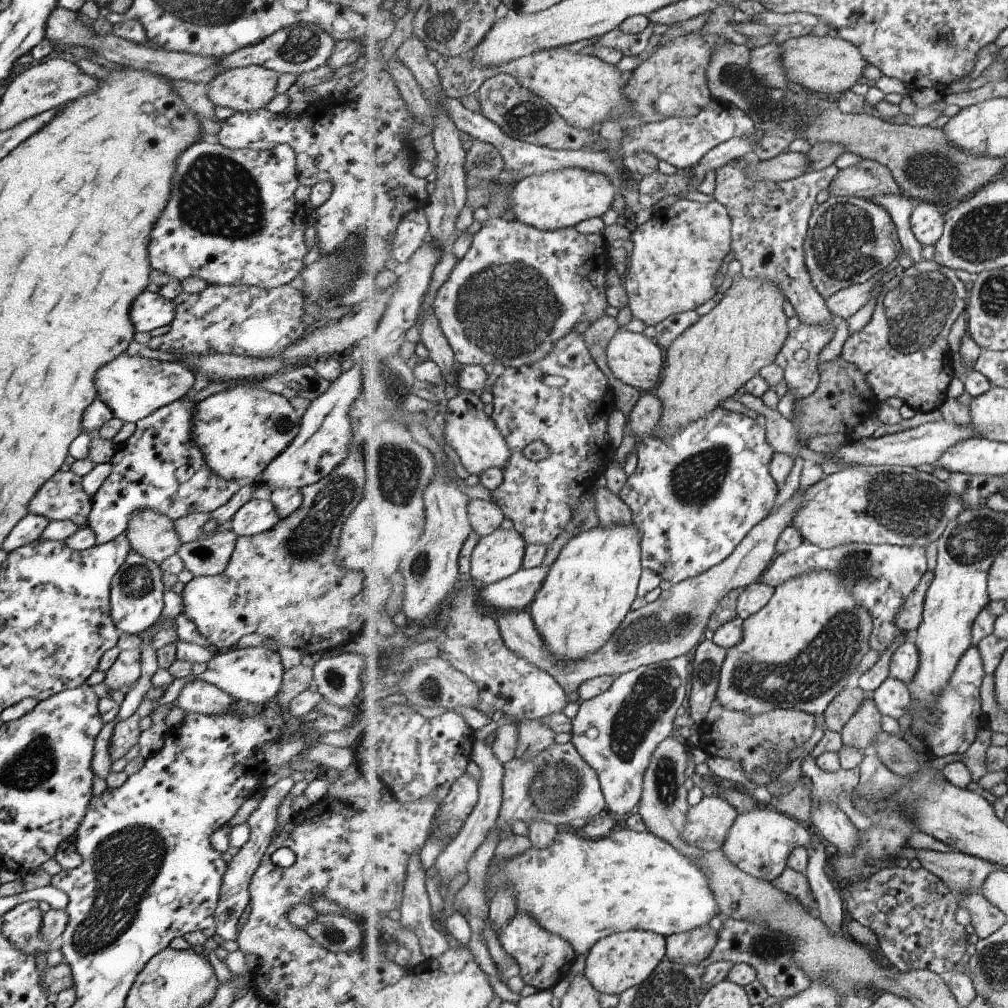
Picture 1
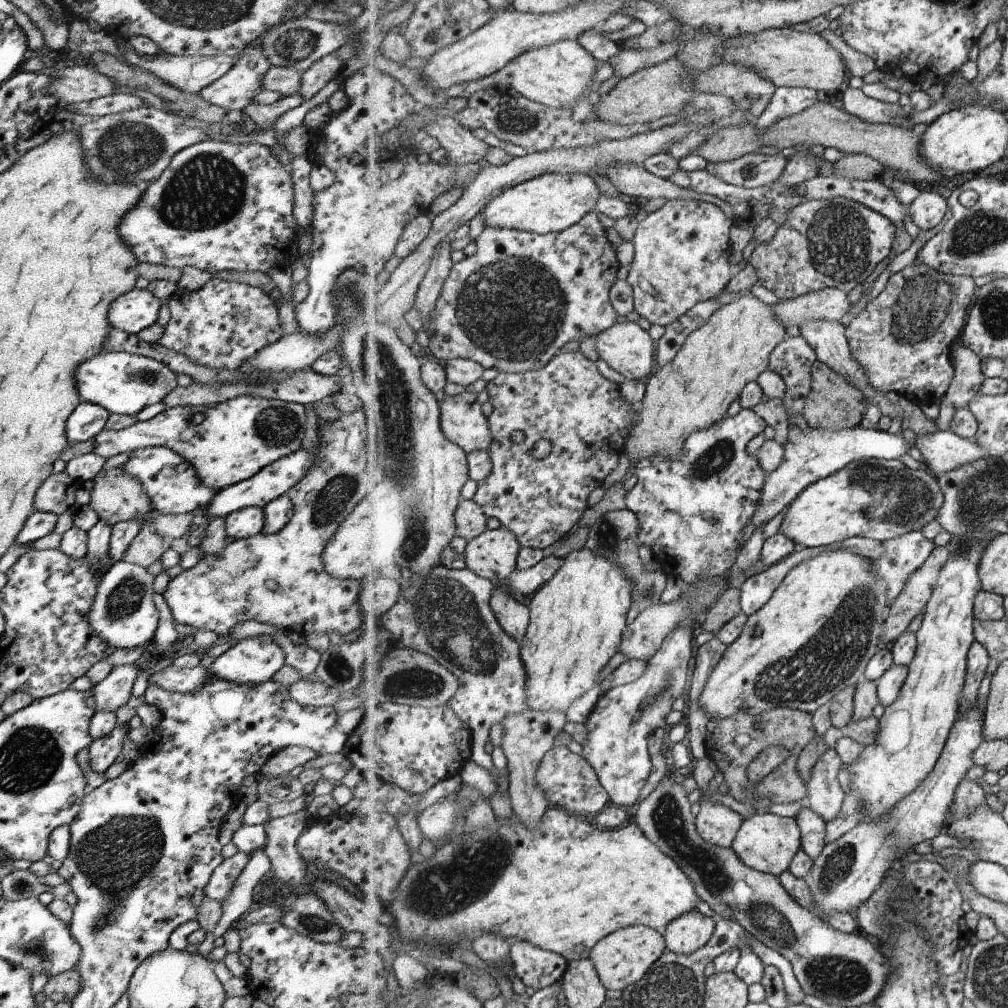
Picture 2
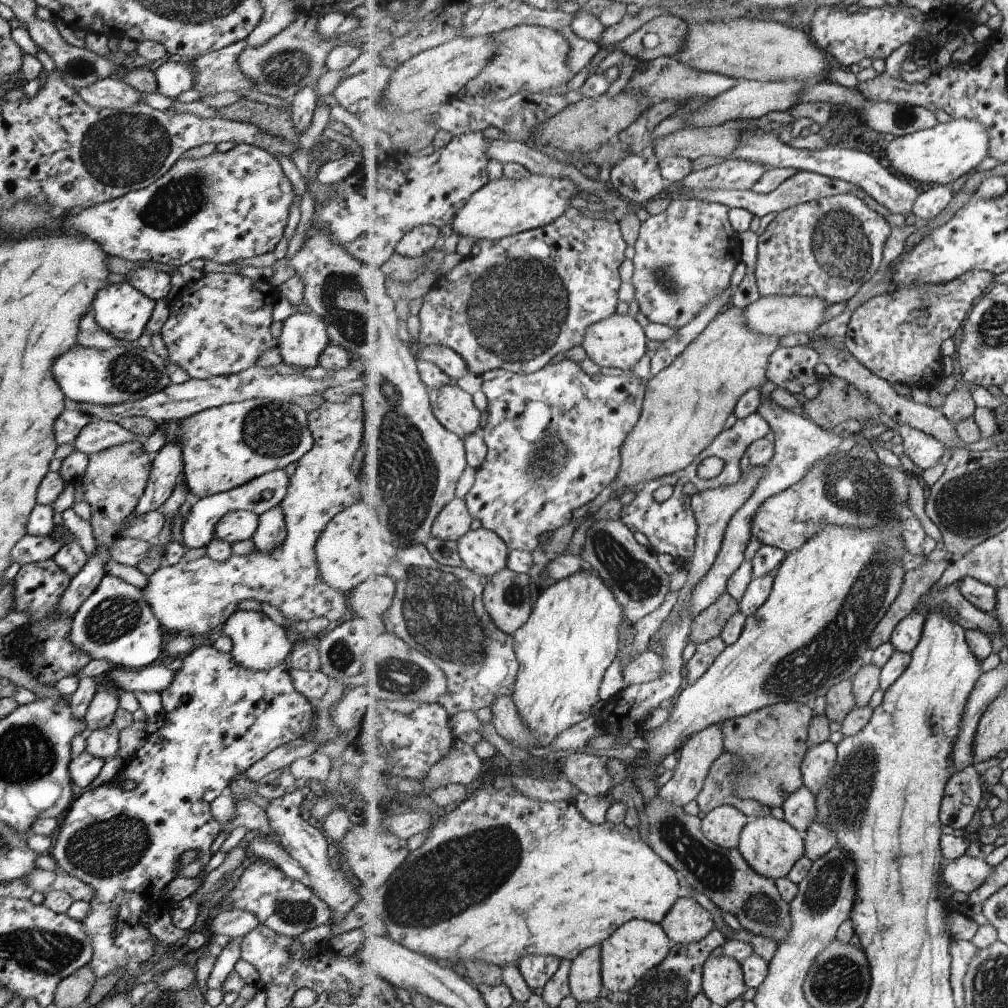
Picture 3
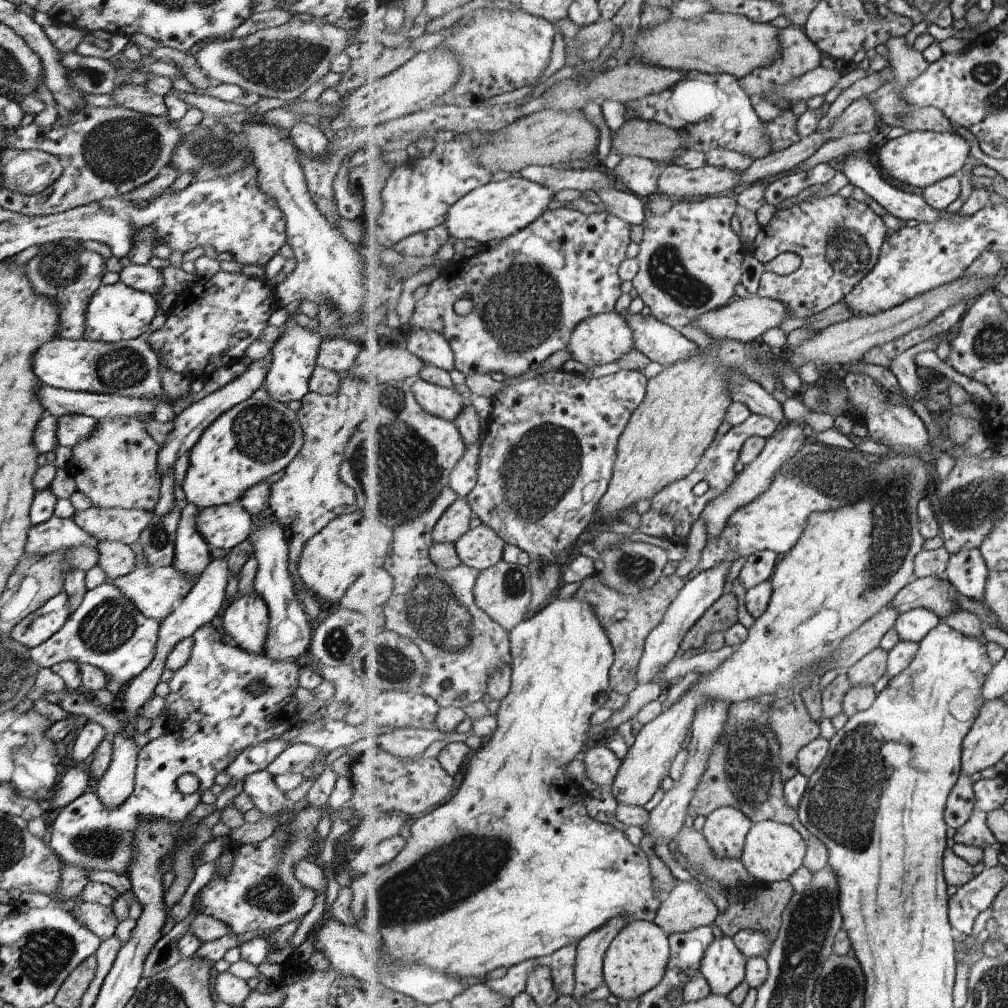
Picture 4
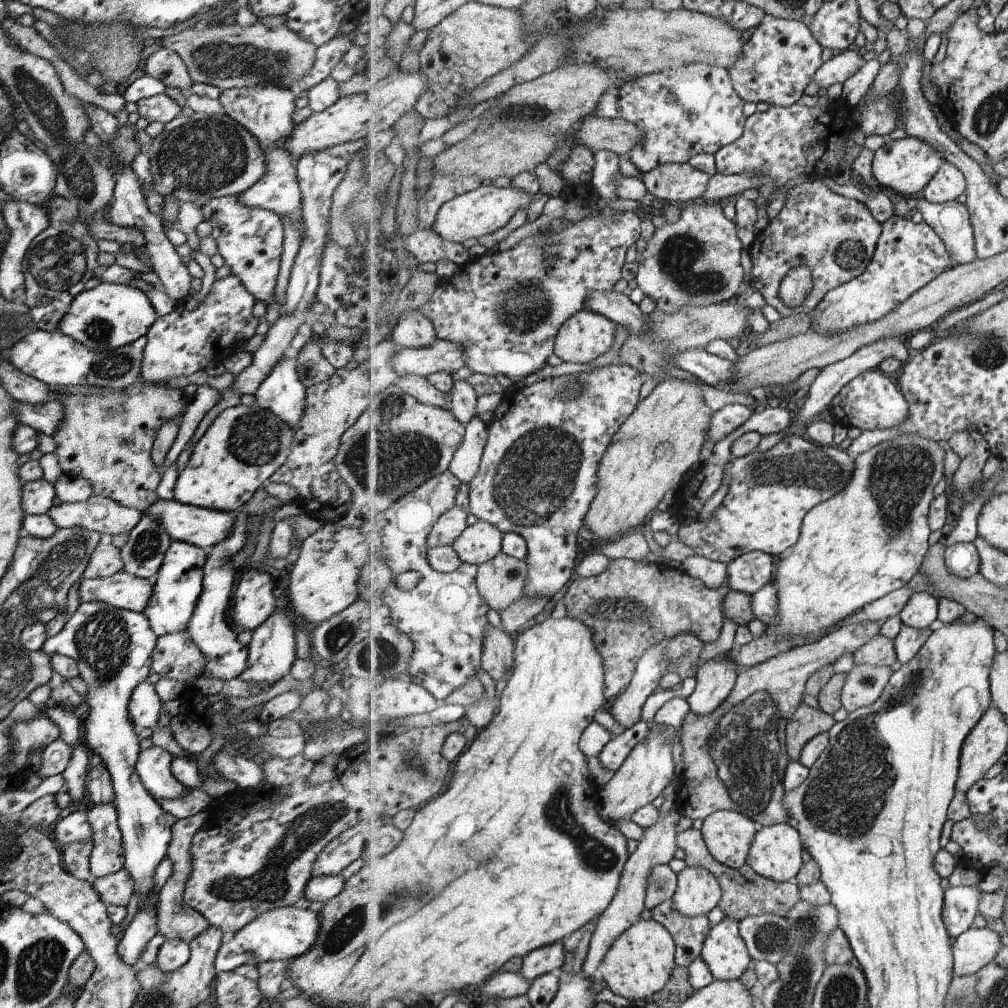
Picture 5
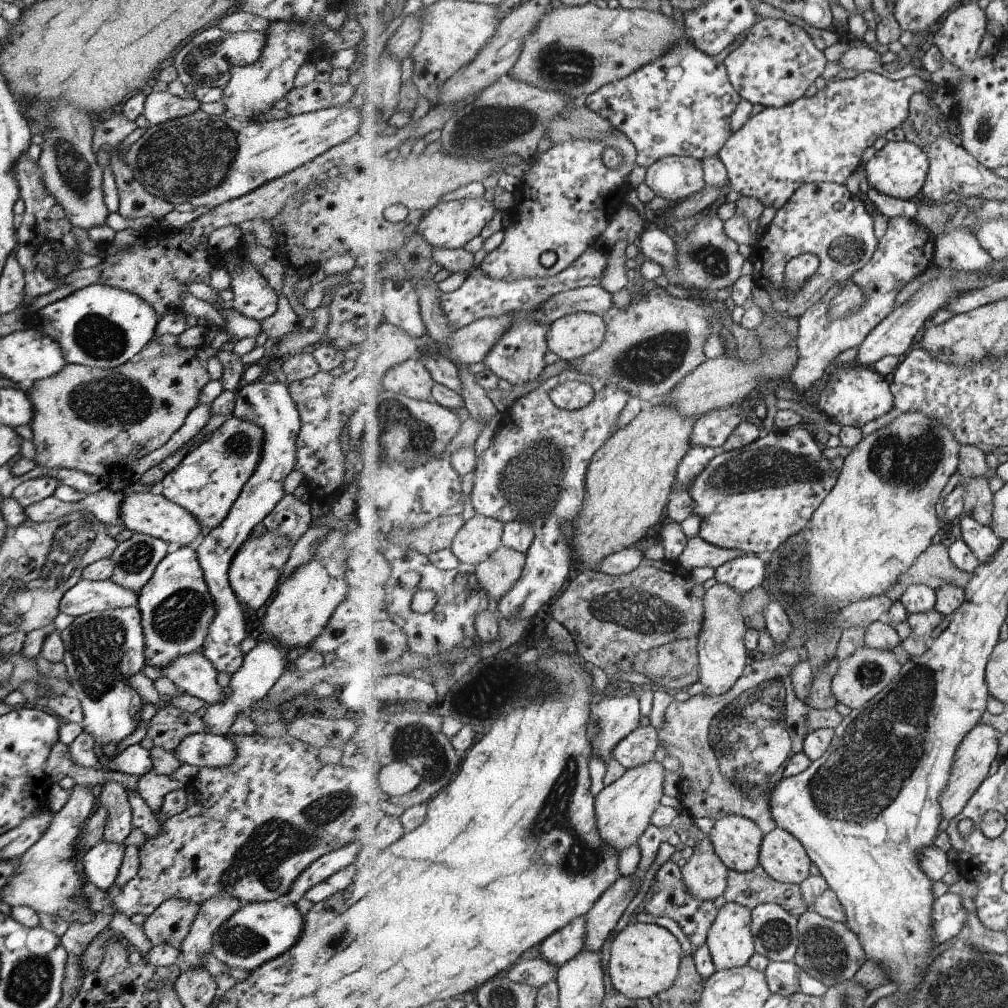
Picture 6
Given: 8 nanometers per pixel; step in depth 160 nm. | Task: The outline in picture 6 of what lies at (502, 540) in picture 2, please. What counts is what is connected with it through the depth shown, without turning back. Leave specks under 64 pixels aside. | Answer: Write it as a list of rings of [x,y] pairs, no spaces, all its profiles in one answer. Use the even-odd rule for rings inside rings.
[[[475,514],[462,526],[450,548],[461,564],[481,564],[491,558],[503,545],[502,521]]]

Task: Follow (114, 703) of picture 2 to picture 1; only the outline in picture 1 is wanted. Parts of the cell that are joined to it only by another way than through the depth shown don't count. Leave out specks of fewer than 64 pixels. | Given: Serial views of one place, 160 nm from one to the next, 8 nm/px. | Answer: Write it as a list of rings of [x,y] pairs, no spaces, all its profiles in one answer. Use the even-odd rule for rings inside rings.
[[[139,647],[130,651],[121,651],[109,670],[104,672],[104,680],[98,685],[96,695],[107,696],[107,690],[125,692],[139,678],[140,650]]]

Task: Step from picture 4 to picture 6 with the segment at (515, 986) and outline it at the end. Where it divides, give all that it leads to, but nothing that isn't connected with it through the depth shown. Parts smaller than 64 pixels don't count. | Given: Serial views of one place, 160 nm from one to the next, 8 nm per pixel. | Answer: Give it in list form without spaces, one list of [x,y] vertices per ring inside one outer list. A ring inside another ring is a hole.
[[[588,916],[573,919],[566,927],[548,936],[540,946],[541,957],[561,968],[586,946]]]

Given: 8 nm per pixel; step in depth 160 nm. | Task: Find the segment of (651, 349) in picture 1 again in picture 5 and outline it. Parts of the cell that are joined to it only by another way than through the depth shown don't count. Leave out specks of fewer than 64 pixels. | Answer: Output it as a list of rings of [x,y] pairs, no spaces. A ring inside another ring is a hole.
[[[587,308],[563,323],[555,354],[563,361],[585,364],[605,354],[615,343],[617,323]]]

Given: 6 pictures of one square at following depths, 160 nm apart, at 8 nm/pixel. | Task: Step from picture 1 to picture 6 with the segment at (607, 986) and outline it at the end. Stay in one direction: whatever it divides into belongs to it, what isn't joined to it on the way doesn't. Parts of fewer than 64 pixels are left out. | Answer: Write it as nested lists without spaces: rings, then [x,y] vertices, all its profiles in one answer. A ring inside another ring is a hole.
[[[638,922],[625,927],[611,944],[608,974],[614,991],[627,998],[652,999],[670,989],[678,979],[682,958],[681,944],[667,928]]]

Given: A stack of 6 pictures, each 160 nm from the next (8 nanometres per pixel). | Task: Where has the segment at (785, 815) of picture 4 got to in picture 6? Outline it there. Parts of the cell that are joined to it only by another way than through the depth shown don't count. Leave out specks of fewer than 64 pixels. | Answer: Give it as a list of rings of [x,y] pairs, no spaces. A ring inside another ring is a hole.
[[[802,647],[785,648],[772,655],[754,655],[743,676],[726,693],[717,696],[699,693],[687,701],[674,699],[668,705],[658,733],[668,755],[680,763],[677,772],[683,779],[683,799],[680,802],[693,818],[707,816],[718,821],[729,815],[739,815],[754,820],[764,833],[778,827],[770,805],[774,783],[784,777],[788,759],[804,750],[805,730],[811,710],[805,700],[797,699],[791,685],[793,666],[805,659],[807,650]]]

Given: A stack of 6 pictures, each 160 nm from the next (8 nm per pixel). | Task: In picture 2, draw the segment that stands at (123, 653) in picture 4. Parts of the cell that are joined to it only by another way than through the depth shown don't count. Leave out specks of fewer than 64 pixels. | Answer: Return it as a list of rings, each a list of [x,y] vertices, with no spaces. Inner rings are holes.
[[[121,560],[113,563],[100,576],[86,620],[90,629],[107,647],[129,650],[150,646],[158,625],[158,612],[152,601],[153,578],[147,569]]]

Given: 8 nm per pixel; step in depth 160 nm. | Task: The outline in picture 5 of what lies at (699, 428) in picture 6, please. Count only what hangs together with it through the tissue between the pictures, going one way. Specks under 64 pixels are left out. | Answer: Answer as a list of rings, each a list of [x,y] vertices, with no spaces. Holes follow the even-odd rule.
[[[728,404],[715,411],[710,420],[710,428],[707,431],[707,439],[718,443],[726,436],[732,434],[740,426],[743,426],[751,418],[755,407],[743,404]]]

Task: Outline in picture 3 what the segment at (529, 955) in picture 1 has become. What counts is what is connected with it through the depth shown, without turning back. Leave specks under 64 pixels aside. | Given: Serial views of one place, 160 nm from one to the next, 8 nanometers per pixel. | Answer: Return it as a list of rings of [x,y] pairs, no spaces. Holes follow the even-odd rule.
[[[531,955],[522,958],[518,966],[532,992],[541,996],[546,984],[554,978],[554,974],[559,970],[561,963],[562,959],[551,955],[544,957]]]

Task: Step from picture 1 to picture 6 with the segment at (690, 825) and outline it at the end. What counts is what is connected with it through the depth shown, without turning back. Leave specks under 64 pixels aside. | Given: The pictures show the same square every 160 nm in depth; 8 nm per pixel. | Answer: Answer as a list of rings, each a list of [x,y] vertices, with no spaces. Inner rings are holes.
[[[729,815],[718,820],[709,834],[719,858],[729,868],[748,873],[760,864],[766,833],[754,820]]]

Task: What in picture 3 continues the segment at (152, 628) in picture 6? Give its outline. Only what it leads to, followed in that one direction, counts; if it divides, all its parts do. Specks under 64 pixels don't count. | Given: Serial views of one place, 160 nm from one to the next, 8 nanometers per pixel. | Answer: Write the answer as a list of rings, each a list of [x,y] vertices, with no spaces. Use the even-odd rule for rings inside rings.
[[[277,469],[255,477],[230,491],[197,499],[191,508],[189,508],[189,512],[181,525],[181,540],[183,541],[184,547],[189,549],[206,546],[213,538],[215,523],[220,519],[220,516],[223,516],[226,512],[244,510],[251,511],[253,514],[259,516],[271,507],[278,506],[286,493],[287,484],[287,476],[285,476],[281,469]]]

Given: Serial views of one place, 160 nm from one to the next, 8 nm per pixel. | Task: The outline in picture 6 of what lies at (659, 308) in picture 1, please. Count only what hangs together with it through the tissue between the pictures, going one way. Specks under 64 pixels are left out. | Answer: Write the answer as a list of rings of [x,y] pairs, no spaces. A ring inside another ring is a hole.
[[[714,216],[699,217],[698,226],[686,237],[675,237],[677,245],[677,266],[666,280],[669,284],[695,287],[713,298],[718,292],[730,290],[731,285],[741,278],[745,257],[737,244],[725,232],[725,224]]]

